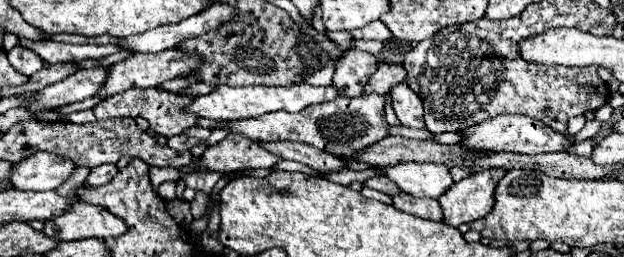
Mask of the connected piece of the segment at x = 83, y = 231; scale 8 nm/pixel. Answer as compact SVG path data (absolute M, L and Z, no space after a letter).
M77 201L67 209L67 213L53 217L45 223L43 233L47 237L53 237L57 241L77 241L77 239L107 239L107 237L119 237L127 231L127 225L107 213L107 209L89 205L83 201Z

